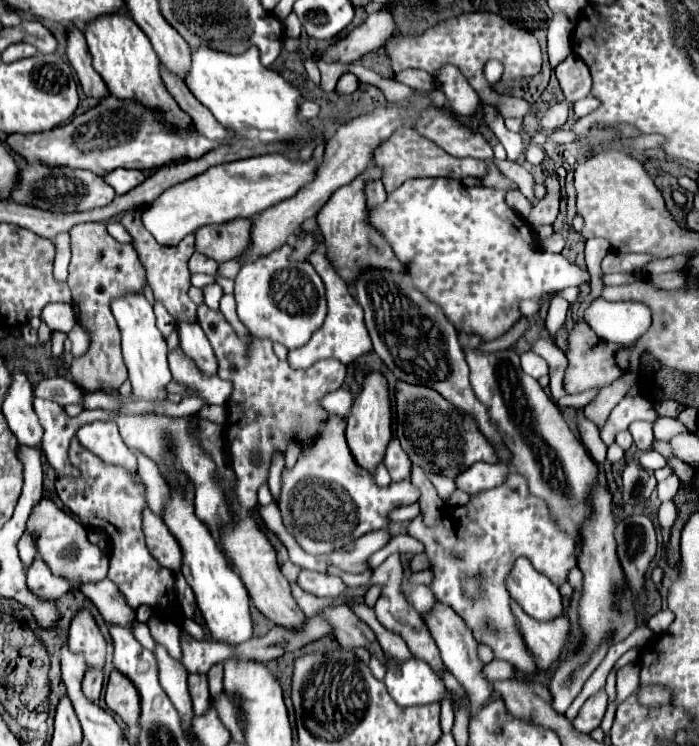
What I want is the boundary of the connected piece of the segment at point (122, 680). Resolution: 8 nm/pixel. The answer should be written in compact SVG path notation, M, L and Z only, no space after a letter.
M112 670L106 688L106 706L118 714L128 726L138 726L140 698L136 686L120 672Z

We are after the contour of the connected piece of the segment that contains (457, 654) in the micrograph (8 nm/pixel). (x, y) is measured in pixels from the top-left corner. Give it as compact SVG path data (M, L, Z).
M436 602L436 612L432 612L432 616L428 616L428 620L424 620L430 636L434 638L440 654L442 654L442 662L444 666L456 676L456 680L462 684L462 688L470 694L470 702L478 708L482 706L488 698L490 698L490 684L488 680L482 676L482 662L476 656L476 640L470 632L470 628L464 624L464 620L446 604Z

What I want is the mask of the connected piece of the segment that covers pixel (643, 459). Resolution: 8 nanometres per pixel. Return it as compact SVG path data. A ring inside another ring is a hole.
M648 450L648 452L644 452L644 454L640 456L640 464L642 464L644 468L648 468L648 470L658 470L658 468L664 468L664 466L668 464L668 458L662 456L662 454L656 452L656 450Z

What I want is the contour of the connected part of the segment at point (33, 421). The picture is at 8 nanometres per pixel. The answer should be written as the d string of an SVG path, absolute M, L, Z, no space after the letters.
M16 372L12 374L12 384L2 404L2 412L18 442L28 448L38 448L44 430L38 422L38 416L32 410L32 398L34 396L26 374Z

